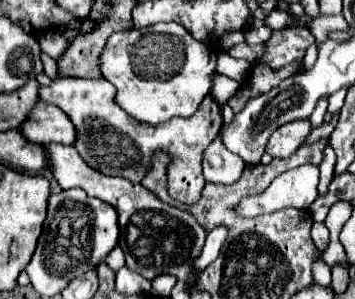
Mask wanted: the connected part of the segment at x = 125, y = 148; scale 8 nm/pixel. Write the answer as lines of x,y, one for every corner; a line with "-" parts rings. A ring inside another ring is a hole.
59,77
49,87
41,87
41,101
57,105
63,109
73,125
77,127
77,141
75,149
85,159
85,163
93,169
97,169
103,175
115,175
125,177
133,183
141,183
145,177
145,167
149,165
149,157
155,149
165,149
173,155
167,170
168,193
173,199
181,203
195,203
201,195
201,189
205,185
203,173
201,173
201,161
203,151
211,145
211,141
221,131
221,109
211,99
205,97
201,101
197,113
193,117
173,117
171,121
165,121
157,127
139,123
131,115
127,115
119,105
115,105
113,95
115,87
105,79
79,79
79,77
-
103,121
101,129
97,129
97,135
93,133
93,123

